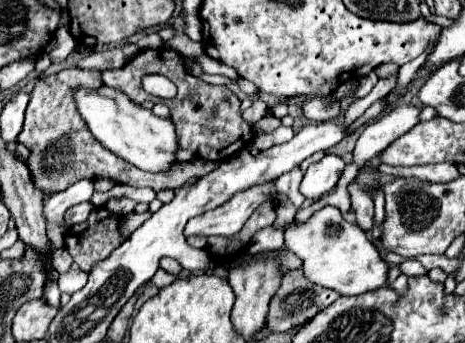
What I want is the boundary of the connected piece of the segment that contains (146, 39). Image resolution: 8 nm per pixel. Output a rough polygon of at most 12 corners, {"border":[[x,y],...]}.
{"border":[[157,33],[142,37],[137,45],[141,50],[162,48],[165,42]]}

